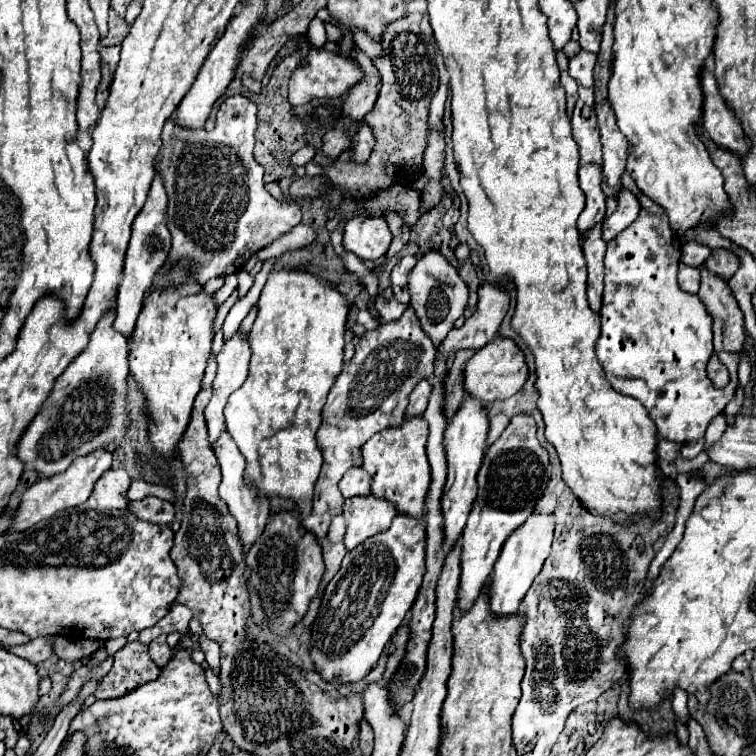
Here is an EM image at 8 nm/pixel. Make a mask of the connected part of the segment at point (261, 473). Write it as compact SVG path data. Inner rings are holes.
M276 270L270 274L260 300L258 316L250 330L250 368L246 382L230 394L226 404L226 430L232 434L238 450L246 458L246 482L270 498L290 498L296 502L298 516L306 518L312 508L312 492L322 466L322 454L316 446L316 432L322 422L326 396L342 372L344 334L350 304L344 296L322 278L304 270Z

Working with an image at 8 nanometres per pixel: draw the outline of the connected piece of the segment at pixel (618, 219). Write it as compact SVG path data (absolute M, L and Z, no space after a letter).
M622 186L616 194L616 200L618 200L616 210L612 212L612 216L608 216L602 222L602 236L606 242L610 242L618 232L628 228L638 218L638 212L640 212L640 204L628 188Z

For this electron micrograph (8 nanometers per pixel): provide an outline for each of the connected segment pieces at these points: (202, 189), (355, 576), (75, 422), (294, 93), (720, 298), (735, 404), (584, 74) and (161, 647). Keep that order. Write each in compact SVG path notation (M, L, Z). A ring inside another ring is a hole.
M231 96L222 106L218 110L216 128L212 132L206 132L204 128L180 128L174 124L174 118L170 118L162 132L162 150L160 160L156 162L156 170L162 174L168 194L168 228L172 234L172 250L168 262L176 264L178 260L194 260L196 272L192 276L200 284L206 284L214 276L240 272L250 256L254 256L282 234L290 232L302 220L300 206L296 202L276 200L264 188L264 168L254 160L252 154L256 132L256 102L252 102L248 96Z
M398 514L386 532L370 536L368 540L364 540L364 544L358 544L354 550L346 554L342 568L326 586L326 592L320 602L320 612L312 624L310 654L322 678L334 680L338 684L358 682L372 670L384 646L398 630L398 626L406 618L406 612L412 608L416 600L416 592L420 590L424 576L424 552L426 552L424 520Z
M112 308L98 320L86 350L78 354L56 380L52 394L20 438L18 458L42 476L64 472L72 460L86 456L96 448L104 448L114 454L128 432L130 412L126 406L126 392L130 376L130 336L112 328L114 318L116 310Z
M312 48L308 56L308 66L296 68L292 78L290 78L290 104L292 106L302 106L314 98L340 98L344 96L352 86L356 86L364 78L364 72L360 66L344 56Z
M700 268L702 284L700 284L700 300L706 304L710 316L714 318L714 348L716 352L742 352L744 346L744 320L740 316L740 308L736 298L732 296L728 284Z
M738 384L738 388L736 388L736 396L728 402L728 406L726 406L726 416L736 416L738 414L738 410L740 410L740 406L742 406L742 400L744 400L744 390L742 390L742 386Z
M580 50L574 58L570 58L570 76L580 84L580 86L586 86L586 88L592 88L594 86L594 78L592 78L592 68L596 64L596 54L592 52L586 52L586 50Z
M166 636L150 642L150 658L158 664L158 668L164 668L172 660L172 648L166 644Z

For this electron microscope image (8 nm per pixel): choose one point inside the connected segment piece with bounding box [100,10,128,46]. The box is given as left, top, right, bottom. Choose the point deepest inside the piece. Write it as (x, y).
(117, 29)

